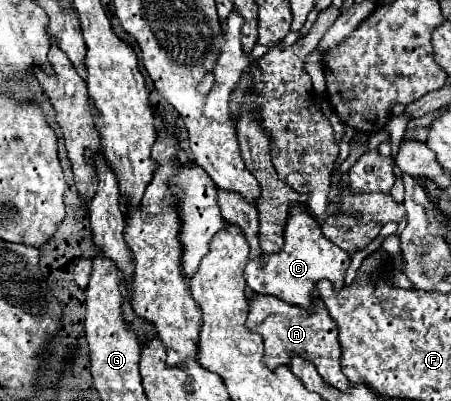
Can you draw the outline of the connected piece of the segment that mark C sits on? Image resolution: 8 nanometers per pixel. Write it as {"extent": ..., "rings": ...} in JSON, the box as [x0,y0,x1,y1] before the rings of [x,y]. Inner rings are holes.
{"extent":[244,204,350,308],"rings":[[[292,204],[288,224],[286,224],[286,242],[282,252],[278,254],[262,254],[260,258],[254,258],[248,262],[244,270],[246,284],[256,294],[276,296],[292,306],[310,308],[312,302],[320,296],[318,294],[318,282],[330,280],[334,290],[344,288],[344,276],[350,266],[350,256],[340,250],[336,244],[332,244],[328,238],[324,238],[322,228],[316,224],[314,216],[308,212],[304,204]]]}

